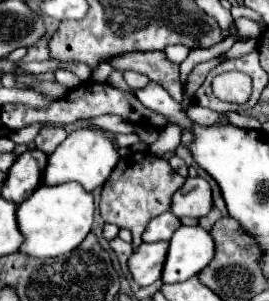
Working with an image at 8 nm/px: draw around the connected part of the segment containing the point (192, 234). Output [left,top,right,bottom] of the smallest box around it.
[163,225,215,283]

